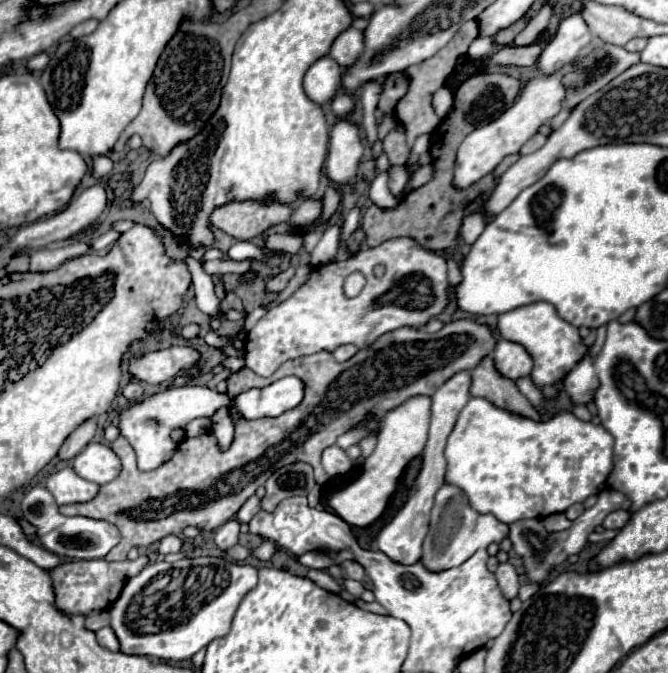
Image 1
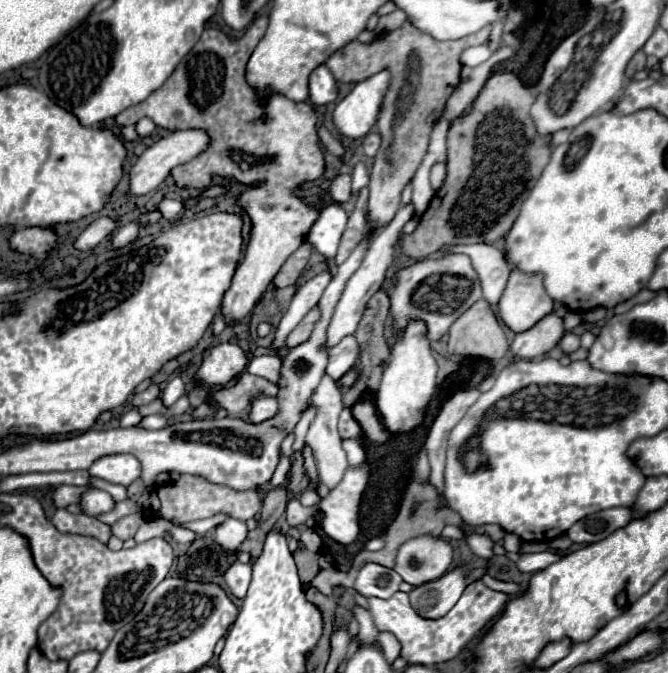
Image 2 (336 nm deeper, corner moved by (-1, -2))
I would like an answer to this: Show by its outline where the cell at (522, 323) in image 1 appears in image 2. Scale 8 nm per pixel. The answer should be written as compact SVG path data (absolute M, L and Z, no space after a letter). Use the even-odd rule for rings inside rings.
M513 269L497 309L511 331L521 333L533 327L553 311L553 299L543 287L543 275Z

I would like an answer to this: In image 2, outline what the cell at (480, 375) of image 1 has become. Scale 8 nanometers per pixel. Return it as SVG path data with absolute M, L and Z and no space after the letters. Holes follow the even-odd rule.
M485 299L469 307L449 329L449 353L465 357L485 357L497 361L509 349L505 331Z

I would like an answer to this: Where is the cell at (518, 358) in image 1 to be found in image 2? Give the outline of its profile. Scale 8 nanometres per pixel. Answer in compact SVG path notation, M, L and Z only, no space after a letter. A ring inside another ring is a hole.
M549 313L531 329L517 333L517 337L511 343L511 351L521 359L543 357L561 341L563 333L565 333L563 319L557 317L555 313Z

